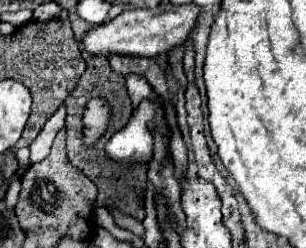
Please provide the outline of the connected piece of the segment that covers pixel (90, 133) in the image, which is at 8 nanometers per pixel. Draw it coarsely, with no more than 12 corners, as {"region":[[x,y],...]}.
{"region":[[109,103],[85,105],[85,147],[93,147],[109,127]]}

